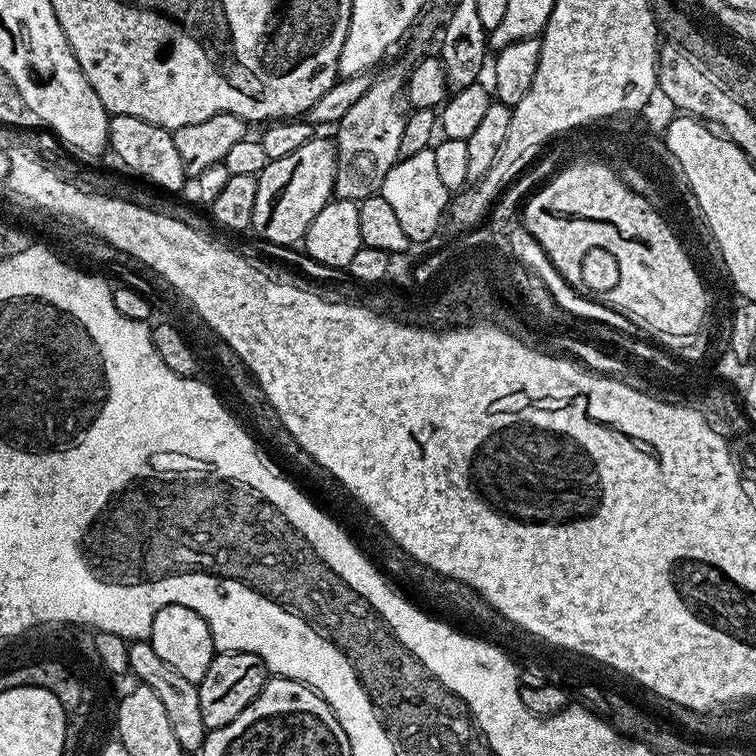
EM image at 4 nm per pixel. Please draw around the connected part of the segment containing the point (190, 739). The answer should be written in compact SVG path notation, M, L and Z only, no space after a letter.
M133 640L128 646L128 672L136 675L143 687L154 690L158 694L166 715L170 717L170 726L174 729L174 738L178 738L178 746L182 746L185 754L199 753L204 744L206 729L202 722L202 702L197 681L190 678L182 678L174 666L162 662L158 658L154 646L148 640Z

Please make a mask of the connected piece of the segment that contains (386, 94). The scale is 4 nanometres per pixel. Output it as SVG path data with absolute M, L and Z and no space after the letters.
M388 72L384 77L373 79L372 85L342 114L340 123L335 125L336 145L336 190L337 200L357 202L379 193L386 174L401 159L402 126L406 119L406 97L403 72Z

